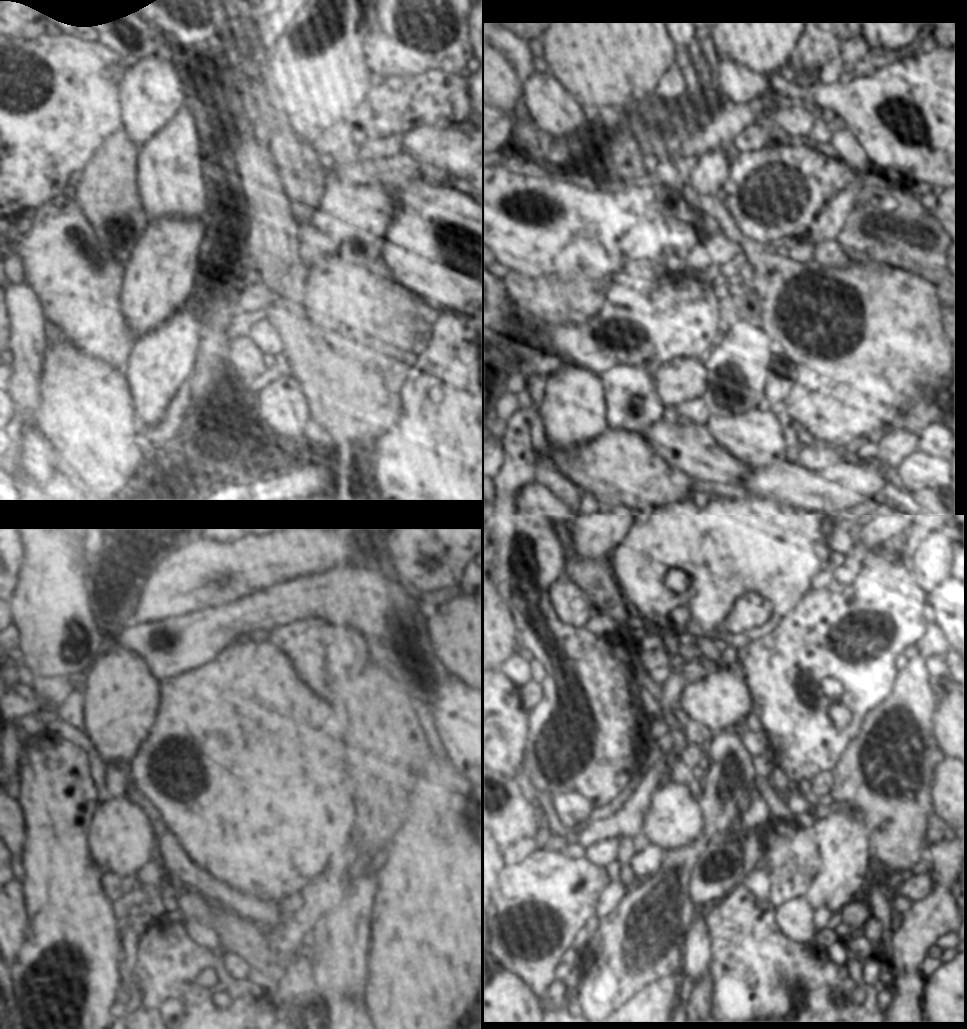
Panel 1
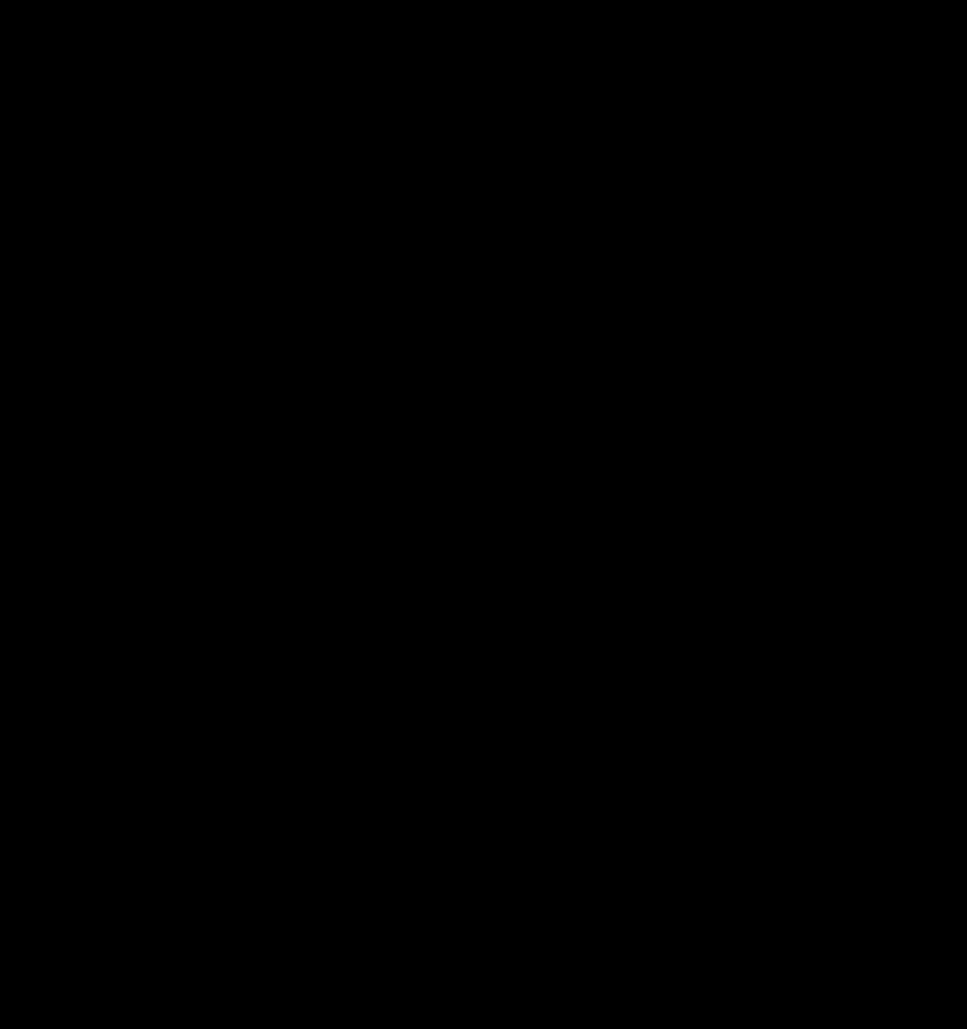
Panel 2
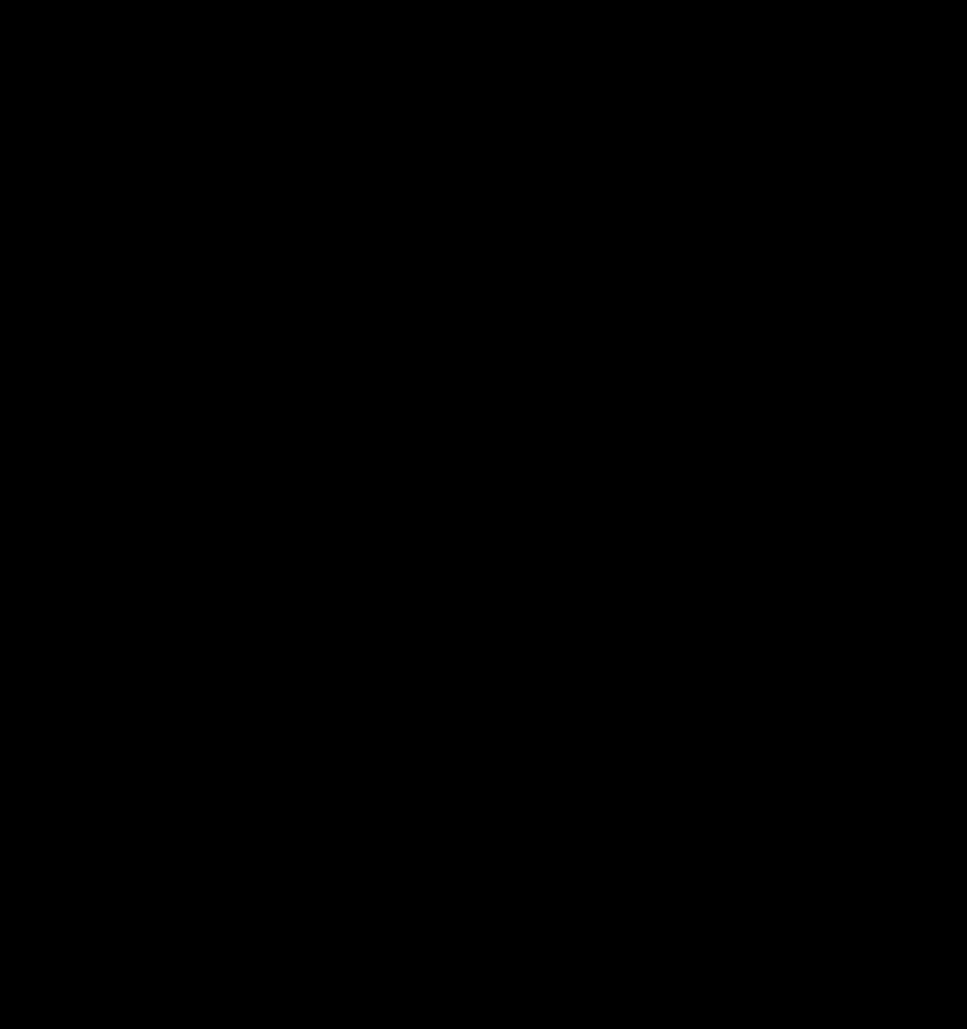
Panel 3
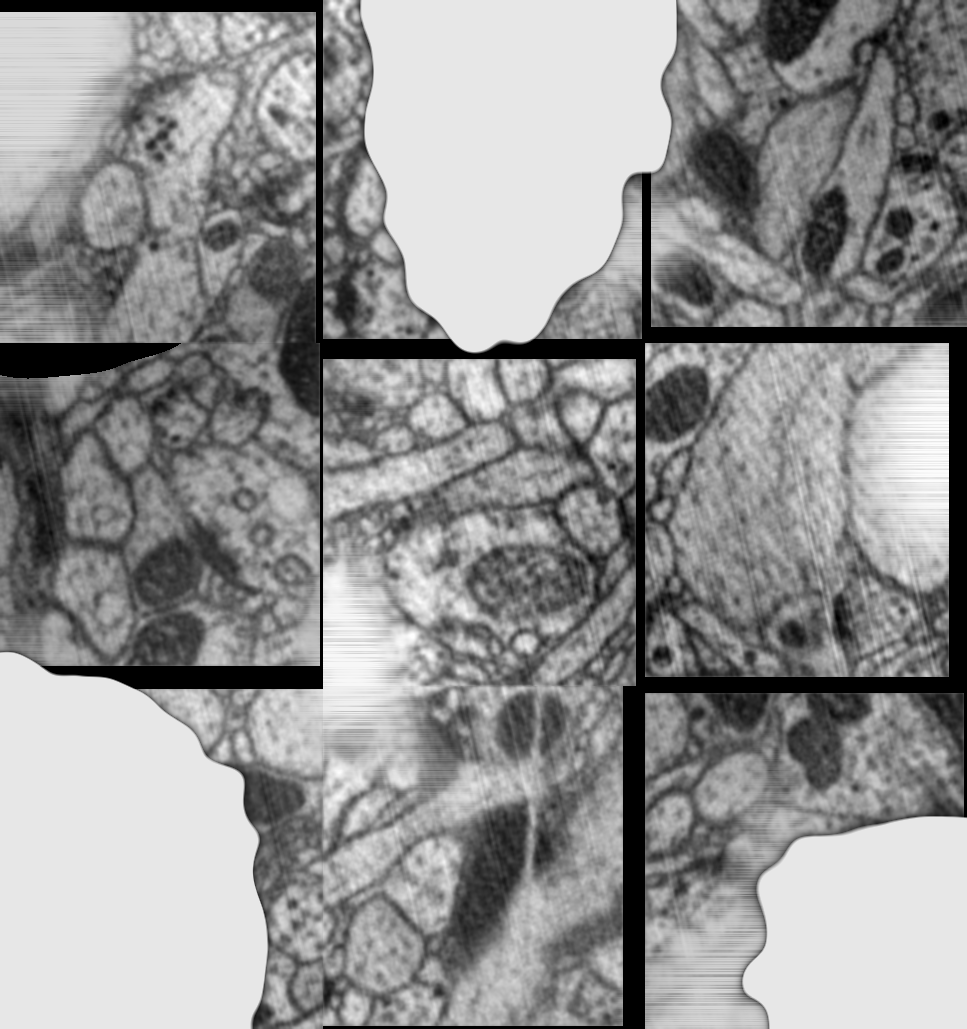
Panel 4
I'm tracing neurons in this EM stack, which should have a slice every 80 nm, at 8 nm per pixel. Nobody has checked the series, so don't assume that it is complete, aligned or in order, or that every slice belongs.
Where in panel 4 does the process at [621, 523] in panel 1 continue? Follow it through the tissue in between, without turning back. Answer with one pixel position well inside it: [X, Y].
[593, 519]

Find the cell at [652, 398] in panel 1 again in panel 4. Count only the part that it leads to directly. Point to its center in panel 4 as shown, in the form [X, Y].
[580, 414]

